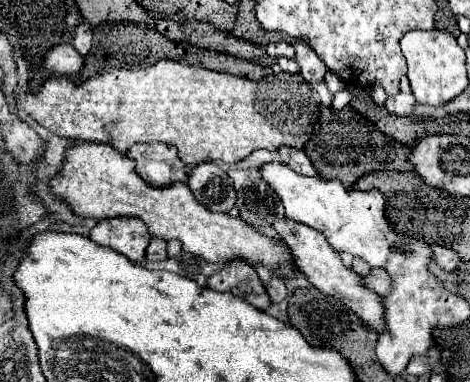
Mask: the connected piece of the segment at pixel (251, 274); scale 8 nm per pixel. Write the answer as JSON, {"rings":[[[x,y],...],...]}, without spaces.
{"rings":[[[226,263],[218,273],[208,279],[208,287],[222,293],[232,293],[256,309],[268,309],[270,297],[260,283],[256,271],[246,263]]]}

